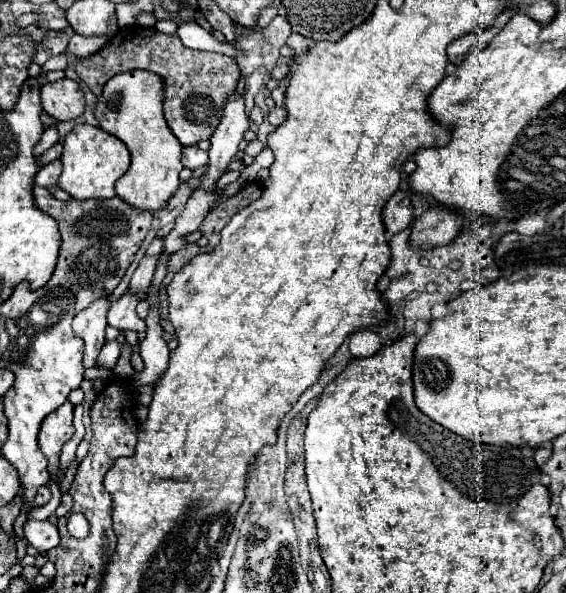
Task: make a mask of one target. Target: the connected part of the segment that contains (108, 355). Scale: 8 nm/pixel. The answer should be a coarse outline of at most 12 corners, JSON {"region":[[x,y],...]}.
{"region":[[106,342],[98,354],[98,368],[114,368],[120,348]]}

